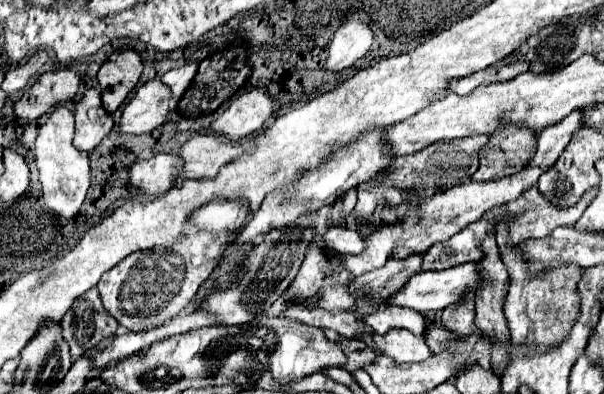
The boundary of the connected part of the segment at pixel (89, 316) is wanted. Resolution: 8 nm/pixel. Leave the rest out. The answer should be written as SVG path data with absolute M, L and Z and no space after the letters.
M97 288L87 290L81 298L77 298L61 320L61 334L75 358L99 346L101 340L115 336L117 328L117 320L111 314L105 314Z

